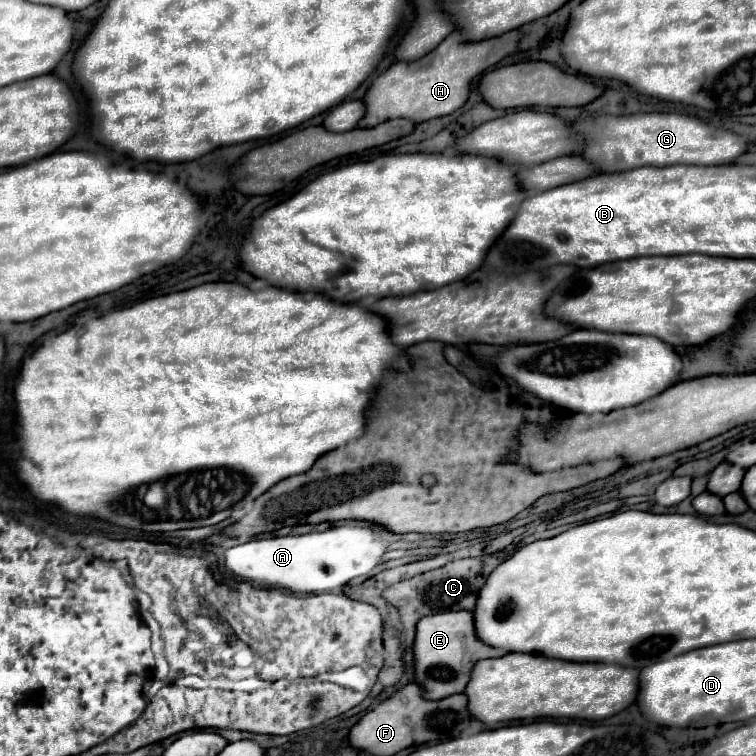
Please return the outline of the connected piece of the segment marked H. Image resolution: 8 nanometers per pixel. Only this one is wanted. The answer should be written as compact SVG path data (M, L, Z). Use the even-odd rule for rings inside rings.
M454 31L452 35L448 35L448 39L444 39L444 43L440 43L440 47L436 47L436 51L430 51L416 61L394 63L388 71L376 77L372 87L368 89L364 97L366 115L358 127L374 127L398 117L420 123L454 113L468 101L472 81L496 63L500 63L504 57L514 53L520 39L520 31L510 31L502 37L486 41L462 41L460 31Z

